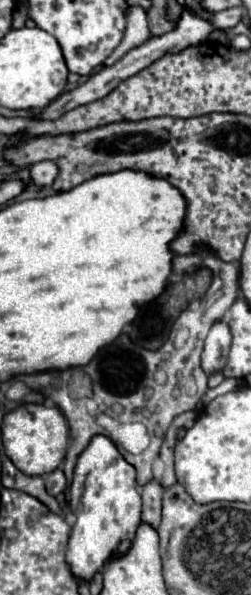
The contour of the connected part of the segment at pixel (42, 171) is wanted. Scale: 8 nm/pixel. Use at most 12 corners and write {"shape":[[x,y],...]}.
{"shape":[[54,162],[30,166],[30,180],[36,186],[50,186],[58,176]]}

